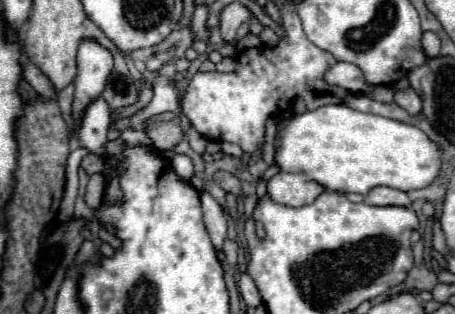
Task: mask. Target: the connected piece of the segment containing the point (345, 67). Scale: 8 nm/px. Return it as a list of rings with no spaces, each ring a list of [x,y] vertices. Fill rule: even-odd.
[[[337,63],[337,65],[333,65],[327,71],[325,79],[327,79],[327,83],[343,87],[343,89],[353,91],[353,93],[369,93],[371,89],[375,89],[373,85],[369,85],[365,81],[363,71],[353,63]]]

